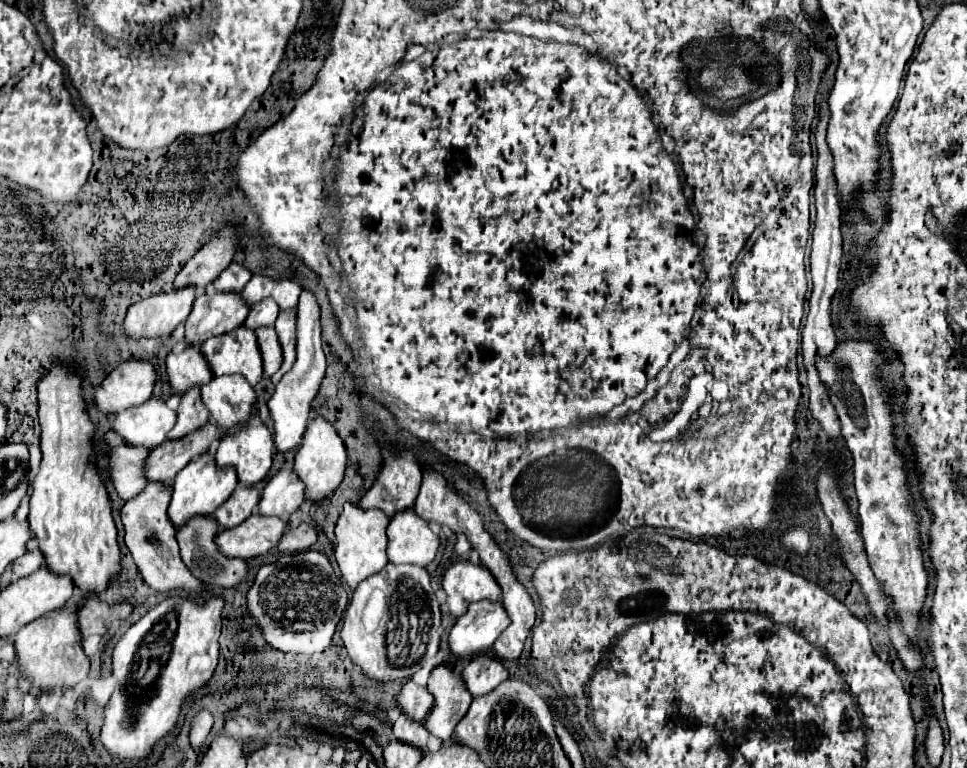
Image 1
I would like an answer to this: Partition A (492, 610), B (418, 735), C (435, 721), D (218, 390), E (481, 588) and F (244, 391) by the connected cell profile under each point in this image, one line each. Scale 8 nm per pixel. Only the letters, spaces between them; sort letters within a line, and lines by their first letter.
A
B
C
D F
E

